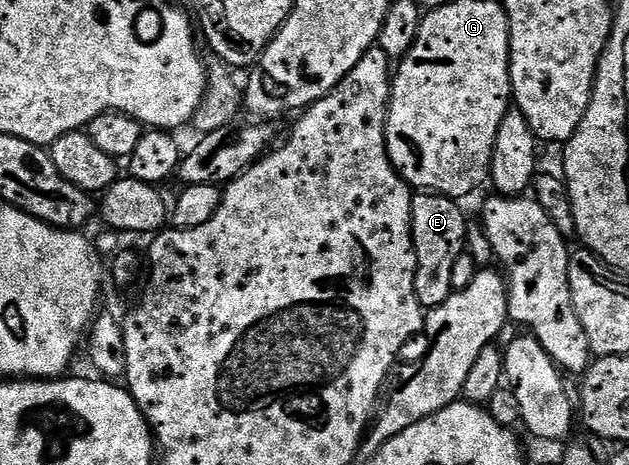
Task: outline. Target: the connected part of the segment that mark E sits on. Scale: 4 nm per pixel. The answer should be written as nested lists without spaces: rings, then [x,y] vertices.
[[[419,192],[411,200],[411,238],[415,242],[415,291],[417,300],[424,308],[434,308],[445,304],[445,300],[453,293],[453,264],[465,253],[467,245],[467,228],[469,218],[463,215],[463,210],[454,198],[447,198],[444,194]]]

